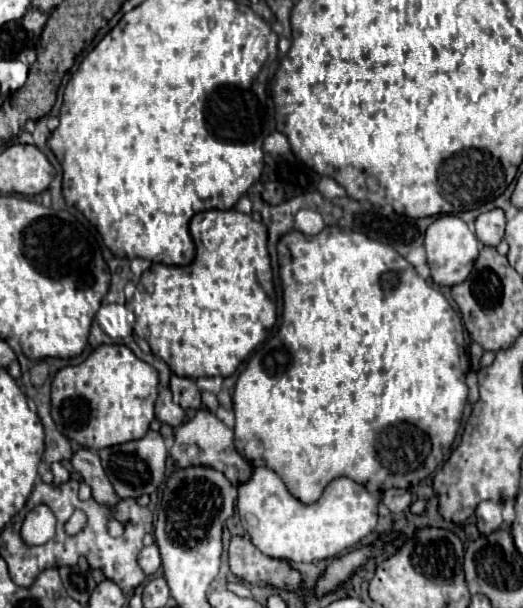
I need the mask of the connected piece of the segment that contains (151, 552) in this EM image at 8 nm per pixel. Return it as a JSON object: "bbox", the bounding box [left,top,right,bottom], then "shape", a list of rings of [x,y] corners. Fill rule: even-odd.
{"bbox":[137,544,161,576],"shape":[[[151,544],[151,546],[145,546],[141,552],[139,552],[139,558],[137,558],[141,570],[151,576],[155,574],[155,570],[161,566],[161,554],[159,554],[159,548],[157,544]]]}

